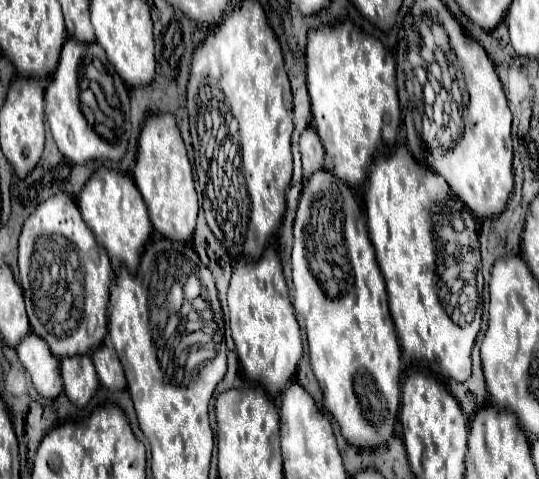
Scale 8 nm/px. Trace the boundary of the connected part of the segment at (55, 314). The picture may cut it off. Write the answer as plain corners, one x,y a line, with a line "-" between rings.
61,192
39,204
37,210
27,218
19,238
19,280
25,292
31,330
49,344
51,352
57,358
89,354
103,342
107,334
107,304
111,278
111,260
107,252
103,252
103,248
95,244
95,236
91,236
91,230
81,218
75,200

